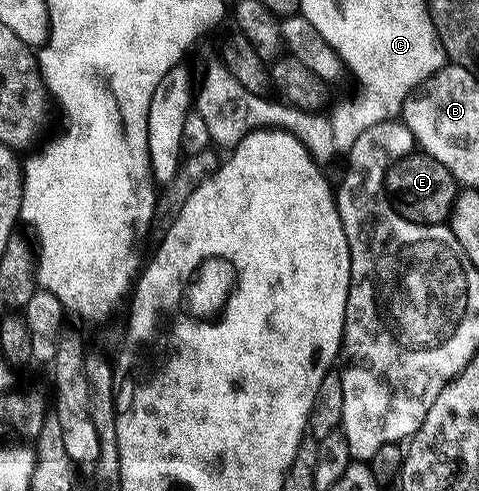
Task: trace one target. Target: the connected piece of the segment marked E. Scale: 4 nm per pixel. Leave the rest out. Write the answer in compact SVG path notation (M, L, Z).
M413 151L392 162L385 173L383 186L390 205L403 219L420 225L439 225L450 220L453 203L459 192L459 182L439 159L424 151Z

